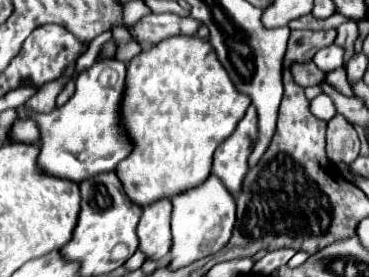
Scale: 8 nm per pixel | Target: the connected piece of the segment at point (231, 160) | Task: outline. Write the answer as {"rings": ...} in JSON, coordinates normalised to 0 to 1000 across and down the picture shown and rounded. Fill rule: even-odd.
{"rings":[[[678,383],[661,426],[645,440],[634,484],[612,498],[591,542],[580,549],[575,628],[618,671],[629,708],[645,708],[656,686],[656,657],[672,621],[672,563],[683,549],[694,505],[694,397]]]}

